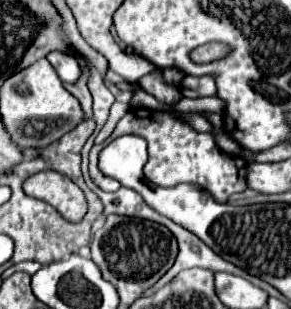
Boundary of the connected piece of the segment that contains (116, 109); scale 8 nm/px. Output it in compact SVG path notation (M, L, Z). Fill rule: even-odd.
M115 102L111 107L111 115L109 115L109 119L107 119L107 123L105 123L105 127L99 131L99 135L95 137L95 143L103 143L111 133L113 133L113 129L115 129L115 125L117 125L117 121L125 115L129 111L129 105L127 103Z

